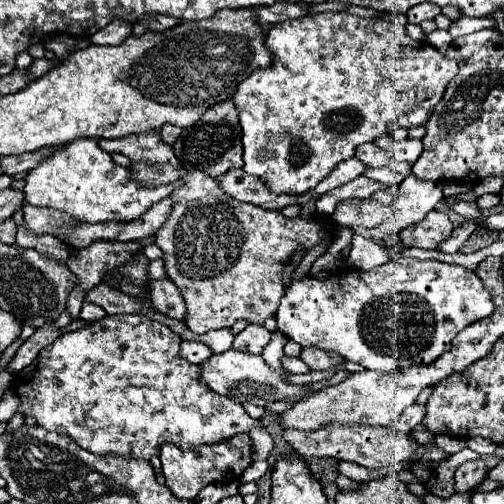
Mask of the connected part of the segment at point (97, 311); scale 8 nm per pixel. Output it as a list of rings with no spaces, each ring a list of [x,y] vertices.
[[[82,304],[82,312],[80,312],[82,320],[92,322],[92,320],[100,320],[104,316],[106,316],[106,312],[102,308],[98,308],[96,304]]]

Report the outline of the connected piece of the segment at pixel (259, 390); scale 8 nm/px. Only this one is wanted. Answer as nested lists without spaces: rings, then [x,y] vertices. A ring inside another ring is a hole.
[[[226,350],[222,354],[212,354],[206,362],[200,364],[200,376],[198,376],[208,388],[212,388],[216,394],[220,396],[228,396],[238,404],[244,402],[252,402],[256,406],[268,406],[276,400],[286,400],[286,398],[294,398],[300,400],[306,394],[304,386],[292,386],[286,384],[282,378],[282,372],[274,372],[266,366],[266,362],[260,356],[254,354],[244,354],[238,350]]]

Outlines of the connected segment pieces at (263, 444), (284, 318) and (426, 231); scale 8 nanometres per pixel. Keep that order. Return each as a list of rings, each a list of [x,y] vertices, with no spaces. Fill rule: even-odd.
[[[254,426],[252,428],[252,432],[248,432],[250,434],[250,438],[252,438],[252,452],[254,452],[254,460],[264,460],[268,454],[270,454],[270,450],[274,448],[274,440],[272,440],[272,436],[270,436],[270,432],[266,430],[266,426]]]
[[[396,258],[372,270],[348,268],[322,280],[314,276],[292,280],[290,288],[280,300],[276,322],[278,330],[290,340],[298,342],[302,348],[314,346],[322,350],[334,350],[346,360],[368,370],[394,372],[412,364],[430,364],[450,348],[452,338],[462,328],[490,316],[492,310],[492,296],[472,270],[438,260]]]
[[[432,210],[422,222],[408,226],[400,232],[404,246],[418,246],[418,248],[436,248],[438,242],[446,240],[452,232],[452,222],[446,212]]]

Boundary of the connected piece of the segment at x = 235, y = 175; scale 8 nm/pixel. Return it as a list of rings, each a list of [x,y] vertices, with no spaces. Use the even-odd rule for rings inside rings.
[[[234,168],[216,178],[216,182],[228,196],[240,202],[256,204],[264,210],[282,210],[284,206],[296,204],[296,196],[274,196],[258,178],[246,174],[244,170]]]

